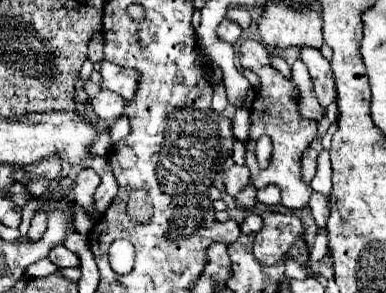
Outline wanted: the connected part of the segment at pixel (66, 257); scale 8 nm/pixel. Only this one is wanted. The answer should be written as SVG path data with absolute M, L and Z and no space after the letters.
M64 245L54 247L54 251L50 251L48 259L50 259L56 267L60 267L60 269L64 269L64 267L78 267L78 265L80 265L78 255L74 255L74 253L72 253L70 249L66 249Z

